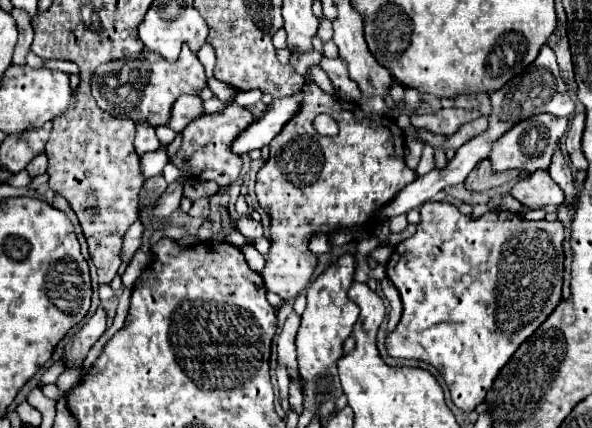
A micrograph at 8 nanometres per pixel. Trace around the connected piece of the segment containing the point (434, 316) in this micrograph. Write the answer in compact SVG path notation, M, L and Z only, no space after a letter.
M426 202L420 208L422 220L418 224L418 230L412 238L400 242L388 264L386 264L386 274L392 280L392 284L398 288L400 296L402 296L402 304L404 304L404 312L402 312L402 320L396 326L394 332L388 334L386 338L386 350L390 356L398 356L398 358L420 358L428 364L432 364L434 368L440 370L440 374L444 376L444 380L448 382L452 400L458 408L462 408L464 412L474 410L486 396L486 392L490 390L494 378L498 376L500 368L510 360L510 356L518 350L518 346L554 312L554 308L560 304L562 300L562 274L564 274L564 250L562 250L562 240L564 240L564 224L560 220L524 220L518 212L510 212L510 210L494 210L494 212L486 212L480 218L472 218L462 214L454 204L450 202Z

